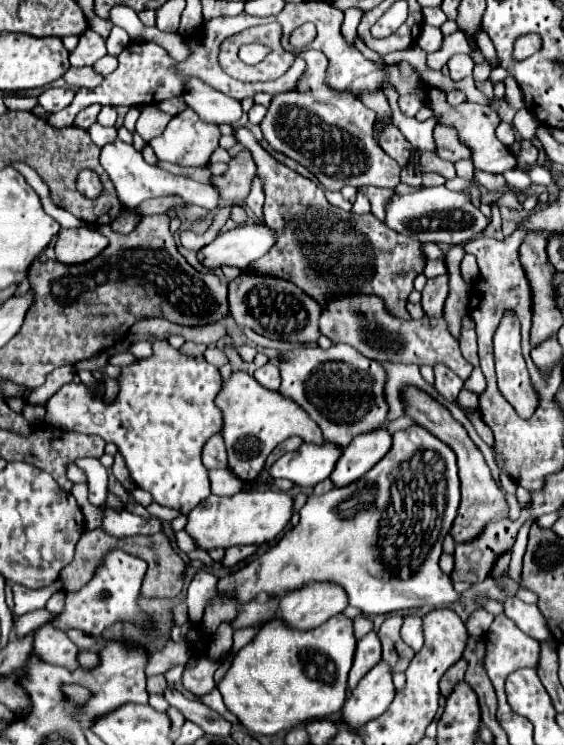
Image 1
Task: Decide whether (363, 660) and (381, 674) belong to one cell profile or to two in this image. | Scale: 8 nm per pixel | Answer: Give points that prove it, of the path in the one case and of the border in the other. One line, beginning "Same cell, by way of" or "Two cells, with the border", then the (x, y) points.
Two cells, with the border (352, 690), (354, 690), (358, 686), (360, 679), (363, 679), (366, 676), (366, 673), (368, 673), (370, 669), (373, 669), (382, 660)

